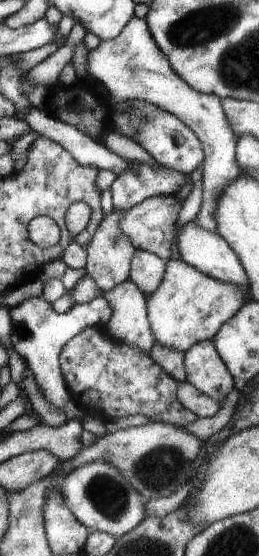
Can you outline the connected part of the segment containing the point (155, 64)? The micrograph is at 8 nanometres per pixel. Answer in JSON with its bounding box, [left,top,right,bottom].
[87,17,241,233]

